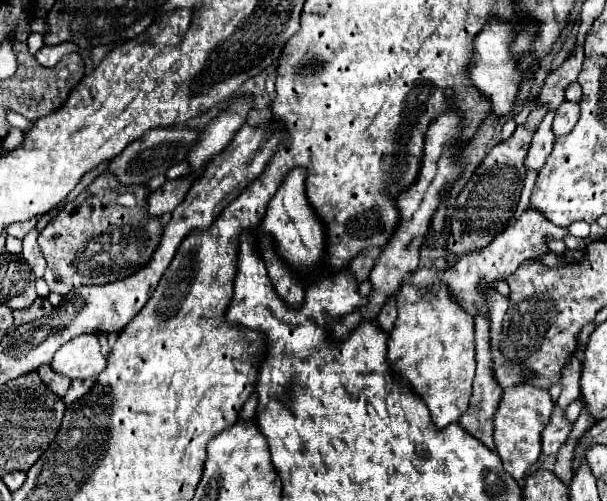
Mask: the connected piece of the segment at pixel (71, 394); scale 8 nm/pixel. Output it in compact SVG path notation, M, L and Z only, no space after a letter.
M72 380L70 388L68 388L66 396L64 396L64 402L66 402L66 404L76 402L78 398L82 398L82 396L92 388L92 384L94 384L94 380Z

